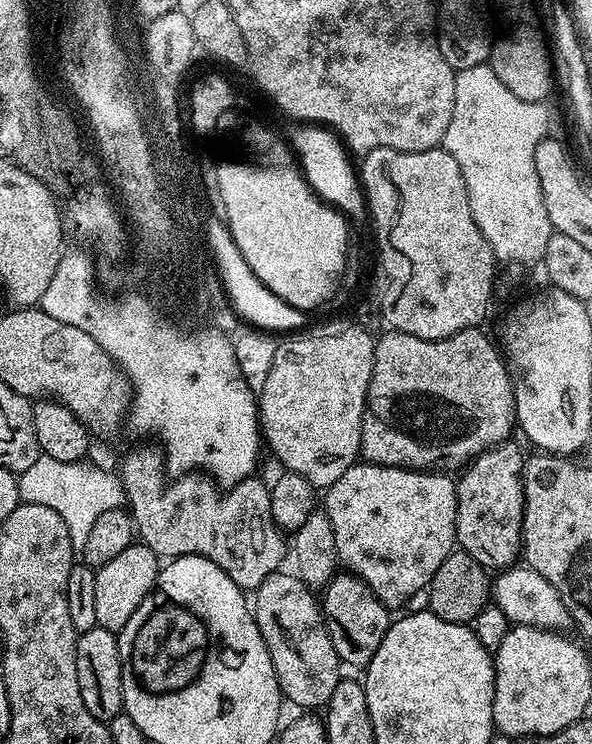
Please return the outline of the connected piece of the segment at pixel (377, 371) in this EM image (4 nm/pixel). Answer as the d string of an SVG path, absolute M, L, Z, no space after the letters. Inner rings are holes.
M479 327L467 328L453 336L447 336L441 340L423 340L417 336L411 336L405 332L388 330L384 337L376 340L374 350L374 362L372 363L372 377L368 387L368 399L364 422L360 431L360 456L369 464L385 464L391 468L411 468L418 472L442 472L456 474L468 467L475 457L481 456L486 450L503 444L508 436L517 427L516 423L516 389L512 383L507 363L501 349L497 347L486 333L480 332Z

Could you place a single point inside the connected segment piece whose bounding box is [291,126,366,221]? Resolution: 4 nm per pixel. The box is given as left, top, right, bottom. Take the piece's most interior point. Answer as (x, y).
(325, 166)

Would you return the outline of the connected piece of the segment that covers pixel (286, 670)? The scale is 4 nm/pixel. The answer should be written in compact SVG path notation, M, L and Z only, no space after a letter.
M278 571L254 589L256 625L266 642L283 699L297 704L300 710L323 709L342 679L342 665L330 642L321 605L312 597L313 589L302 583L299 575L289 572Z

